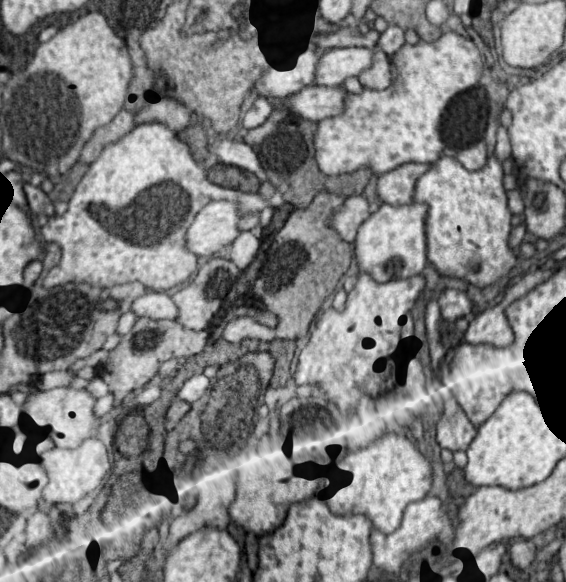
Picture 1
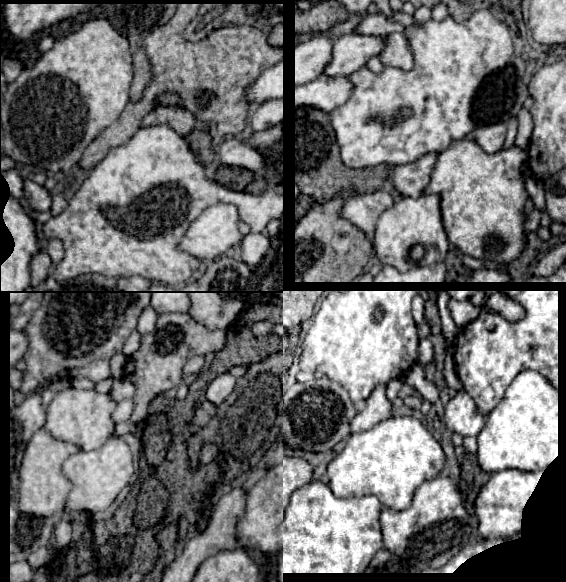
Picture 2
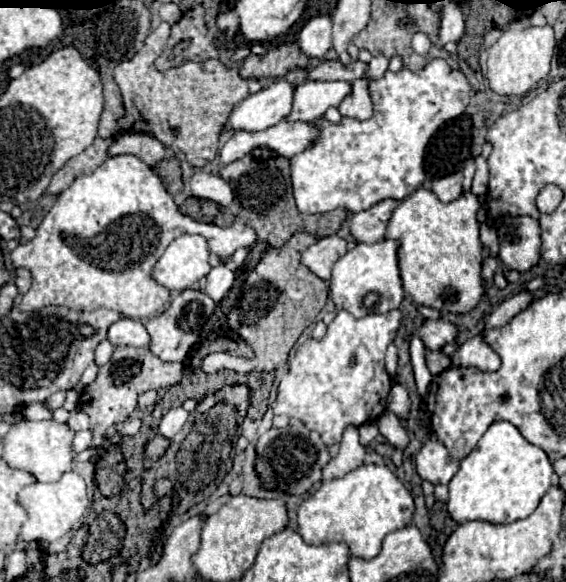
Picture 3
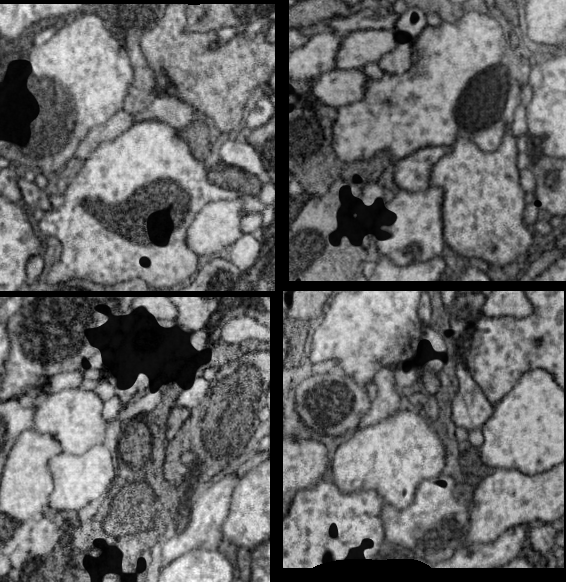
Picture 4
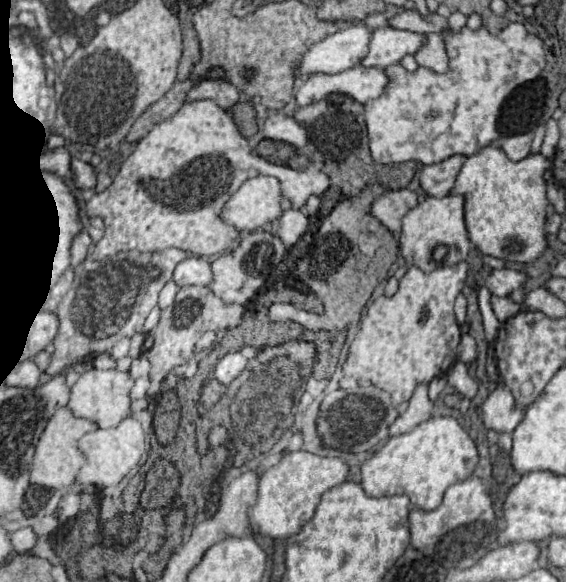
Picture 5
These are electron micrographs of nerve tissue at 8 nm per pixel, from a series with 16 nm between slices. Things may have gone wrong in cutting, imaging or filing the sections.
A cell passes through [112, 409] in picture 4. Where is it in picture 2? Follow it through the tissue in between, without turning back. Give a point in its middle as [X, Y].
[125, 410]

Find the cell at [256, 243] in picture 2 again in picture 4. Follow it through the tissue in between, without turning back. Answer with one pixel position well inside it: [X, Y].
[244, 254]

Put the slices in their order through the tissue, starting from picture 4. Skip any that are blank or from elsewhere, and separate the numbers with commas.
4, 1, 3, 5, 2

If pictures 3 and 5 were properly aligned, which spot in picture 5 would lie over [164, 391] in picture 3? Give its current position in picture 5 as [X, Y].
[222, 334]

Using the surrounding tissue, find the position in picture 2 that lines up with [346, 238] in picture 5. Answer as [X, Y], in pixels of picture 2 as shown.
[320, 239]

